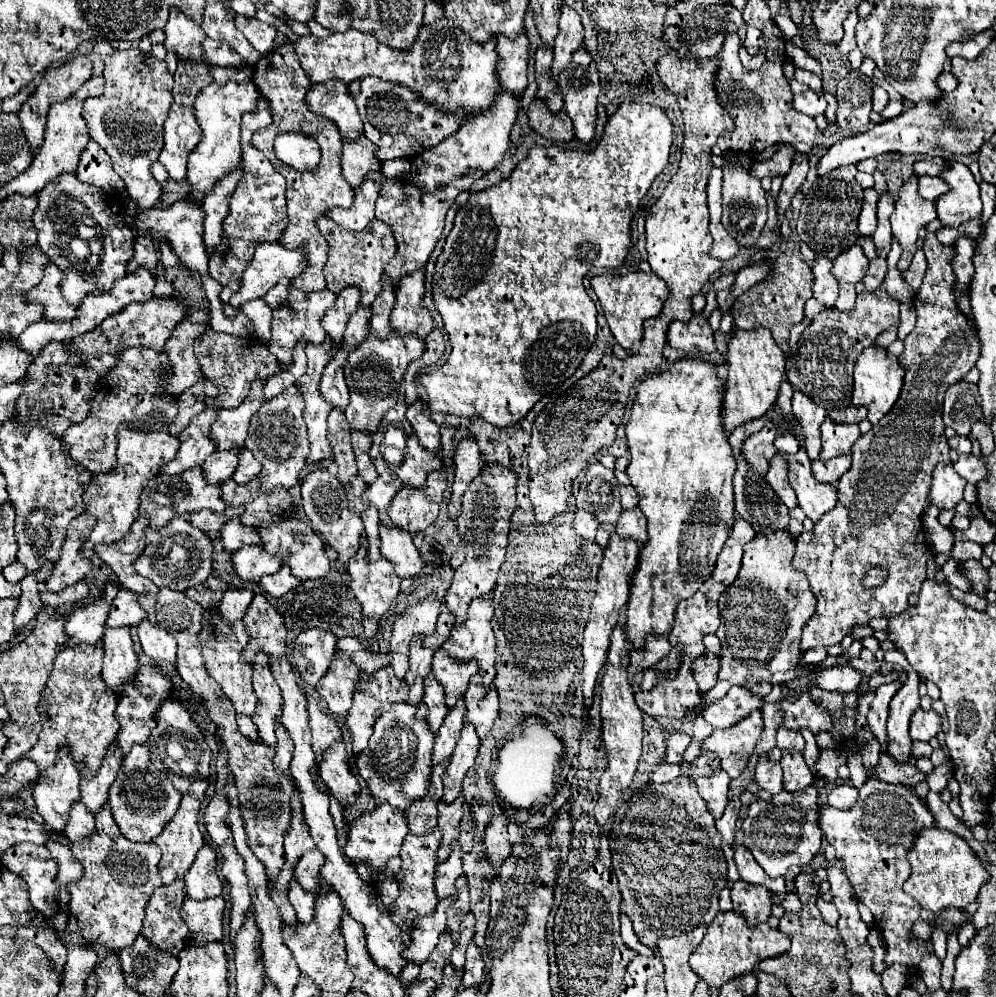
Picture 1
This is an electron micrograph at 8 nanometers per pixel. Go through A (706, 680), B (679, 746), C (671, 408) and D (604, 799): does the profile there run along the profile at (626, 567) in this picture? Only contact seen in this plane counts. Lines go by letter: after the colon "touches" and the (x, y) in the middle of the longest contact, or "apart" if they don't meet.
A: apart
B: apart
C: touches (629, 581)
D: touches (608, 647)

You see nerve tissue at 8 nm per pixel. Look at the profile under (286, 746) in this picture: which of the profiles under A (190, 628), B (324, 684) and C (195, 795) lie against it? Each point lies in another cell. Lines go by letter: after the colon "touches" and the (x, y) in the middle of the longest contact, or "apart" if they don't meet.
A: touches (276, 765)
B: apart
C: apart

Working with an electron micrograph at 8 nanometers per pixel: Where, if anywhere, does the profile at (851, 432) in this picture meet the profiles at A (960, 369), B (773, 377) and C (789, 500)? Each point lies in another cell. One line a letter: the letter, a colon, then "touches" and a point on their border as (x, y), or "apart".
A: touches (853, 444)
B: apart
C: apart

